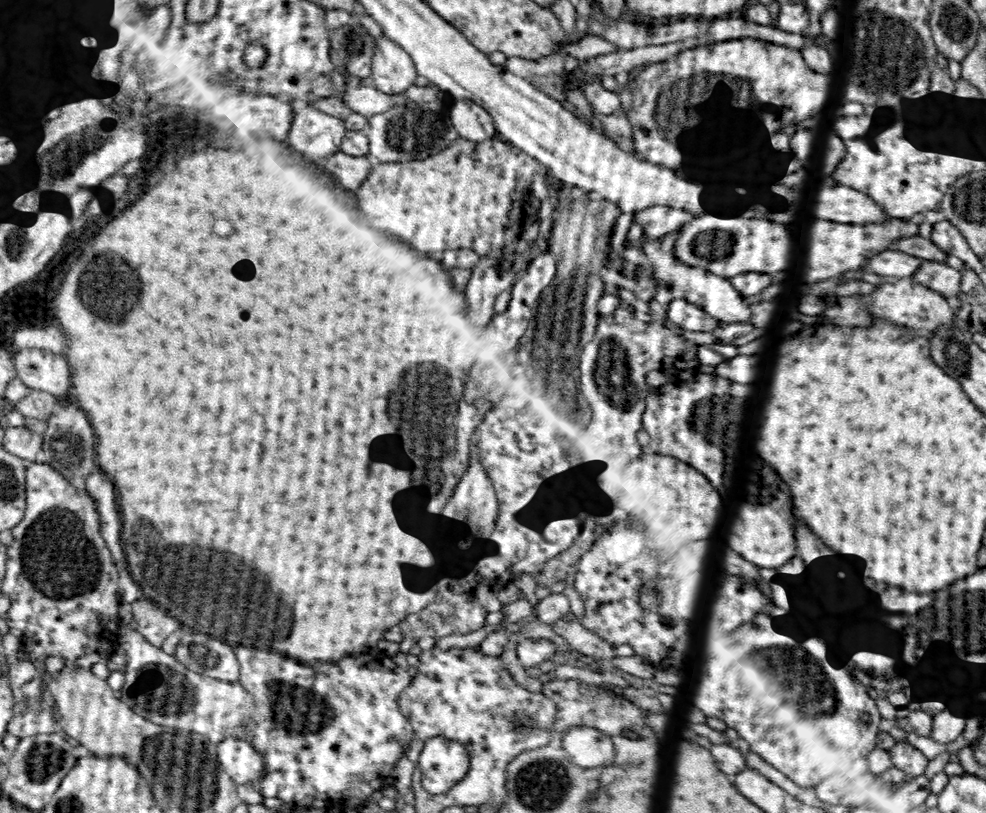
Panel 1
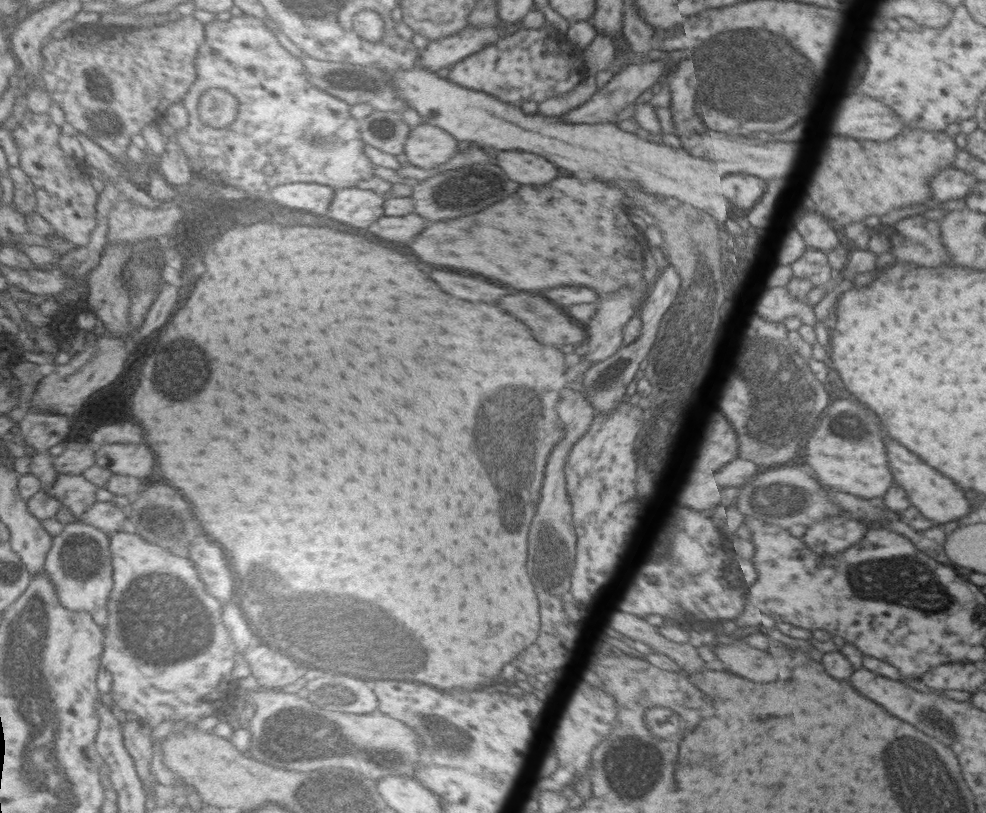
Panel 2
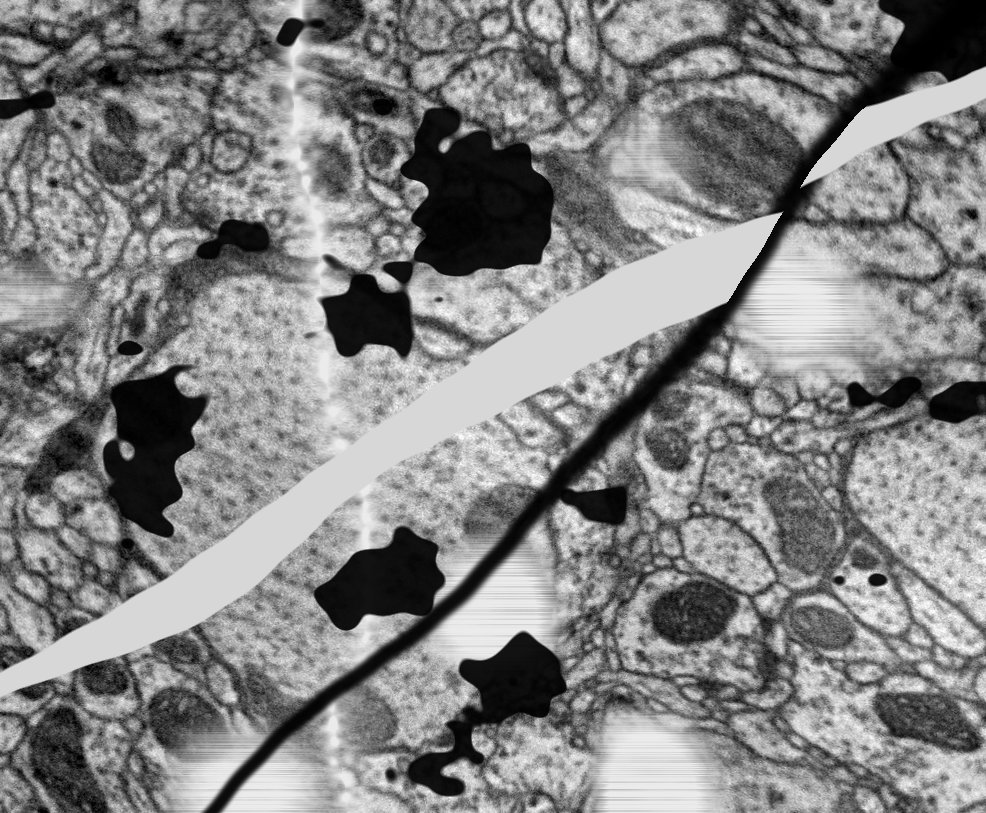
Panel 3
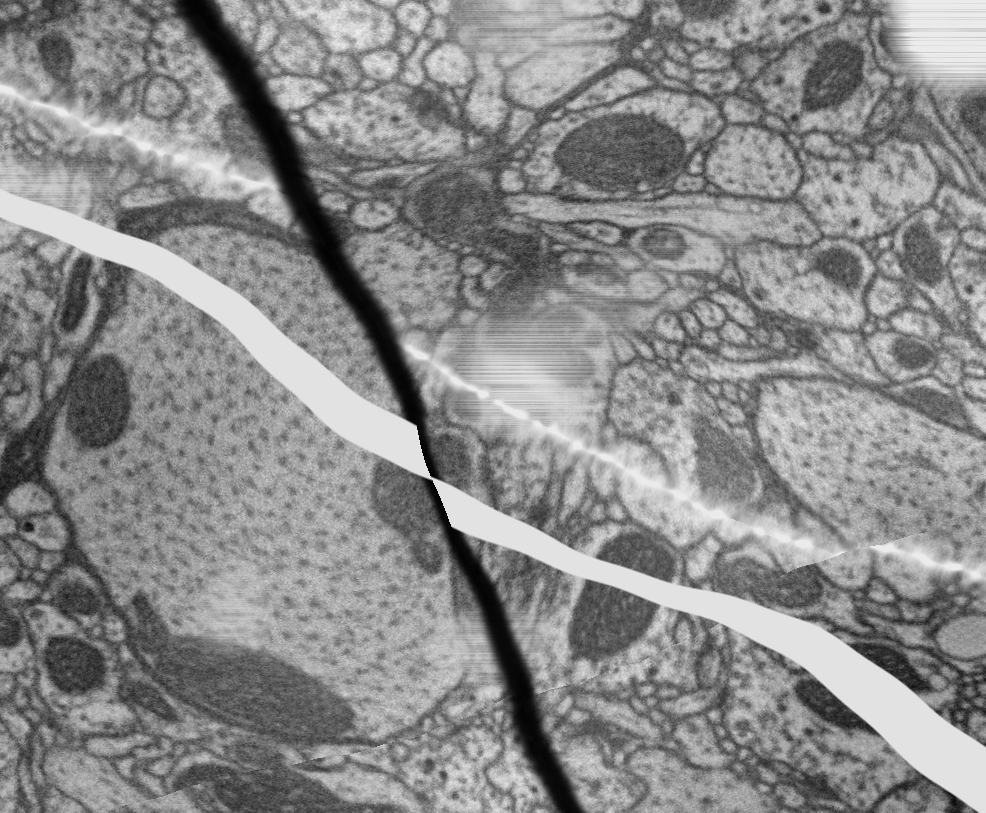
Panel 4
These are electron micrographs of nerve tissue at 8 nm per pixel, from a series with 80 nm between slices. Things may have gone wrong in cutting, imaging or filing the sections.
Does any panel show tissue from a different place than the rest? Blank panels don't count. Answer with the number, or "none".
none

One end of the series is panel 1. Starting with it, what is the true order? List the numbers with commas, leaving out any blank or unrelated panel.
1, 2, 3, 4

